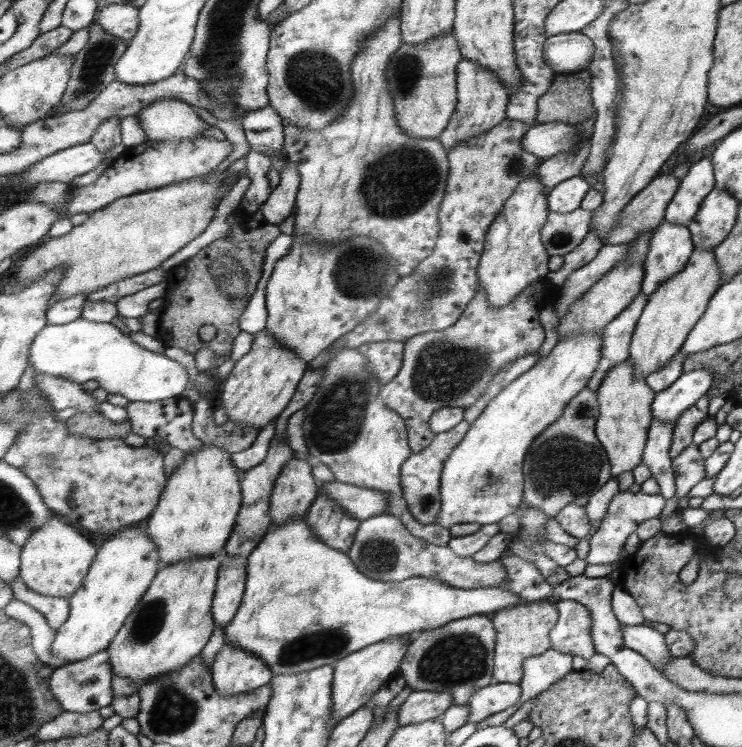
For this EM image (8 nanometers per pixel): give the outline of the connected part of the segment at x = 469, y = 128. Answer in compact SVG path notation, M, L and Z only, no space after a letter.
M462 60L459 65L459 106L447 132L444 132L444 135L438 139L444 142L450 153L450 150L458 147L462 141L478 138L500 126L500 123L507 118L509 102L509 93L500 74L476 61Z

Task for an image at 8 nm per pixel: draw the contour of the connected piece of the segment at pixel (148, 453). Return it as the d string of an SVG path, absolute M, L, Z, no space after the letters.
M56 411L36 415L19 436L15 446L8 451L5 461L28 473L39 486L48 507L70 518L70 524L84 526L92 532L118 534L138 524L144 525L159 508L168 487L168 474L164 470L166 454L151 447L133 447L124 439L97 439L72 433L68 422L60 422Z

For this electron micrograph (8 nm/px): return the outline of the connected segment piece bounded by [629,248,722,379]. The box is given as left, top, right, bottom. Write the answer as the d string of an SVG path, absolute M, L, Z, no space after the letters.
M696 248L680 273L659 284L659 287L647 298L634 329L629 348L629 360L635 366L635 378L646 378L651 372L662 368L676 353L680 351L688 333L694 328L696 321L704 314L712 295L722 285L722 269L718 266L713 248Z

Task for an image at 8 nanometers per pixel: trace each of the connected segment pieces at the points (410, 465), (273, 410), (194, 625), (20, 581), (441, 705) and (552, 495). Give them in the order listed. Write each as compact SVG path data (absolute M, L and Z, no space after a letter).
M465 420L458 427L451 431L436 435L434 442L427 446L422 452L411 456L404 463L403 468L403 488L404 496L418 521L428 524L436 524L439 520L443 508L443 472L447 460L451 458L452 453L456 450L459 444L463 443L464 438L470 432L473 423L470 420Z
M264 329L256 336L253 349L237 362L236 368L221 386L222 405L231 420L263 430L290 406L294 394L299 391L299 384L307 375L310 363L288 348L287 344L281 344L273 332Z
M222 556L200 557L200 559L192 557L188 561L162 567L147 595L140 601L126 626L120 630L115 642L108 649L115 675L131 678L138 684L148 684L159 676L181 671L204 652L217 626L213 608L222 562Z
M22 575L11 585L16 592L17 599L31 604L36 610L42 612L53 628L58 630L68 624L68 620L72 616L72 605L69 598L40 594L26 584Z
M413 691L400 706L399 717L402 726L420 724L442 718L455 704L451 692Z
M583 388L563 414L542 432L524 456L524 503L556 517L568 505L586 507L590 498L612 477L606 451L595 433L599 415L597 394Z

